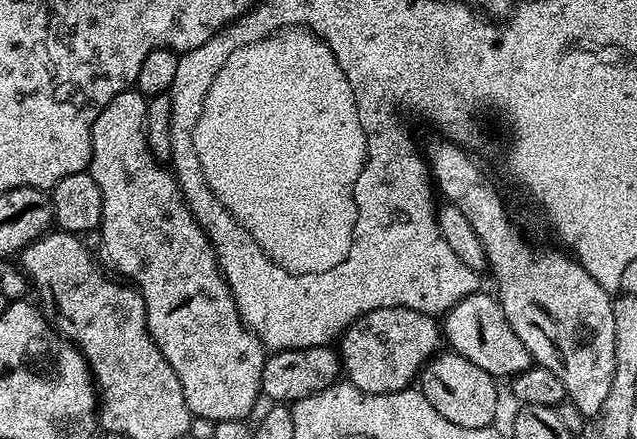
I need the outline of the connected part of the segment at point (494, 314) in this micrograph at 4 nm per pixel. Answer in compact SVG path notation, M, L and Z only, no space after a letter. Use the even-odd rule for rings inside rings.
M482 294L464 297L452 310L446 312L444 339L447 344L450 342L449 350L453 354L463 355L472 361L472 365L480 365L480 369L493 375L495 380L506 381L527 371L532 366L532 360L528 349L524 349L524 341L512 333L512 325L508 325L508 317L504 317L501 303L493 294Z

